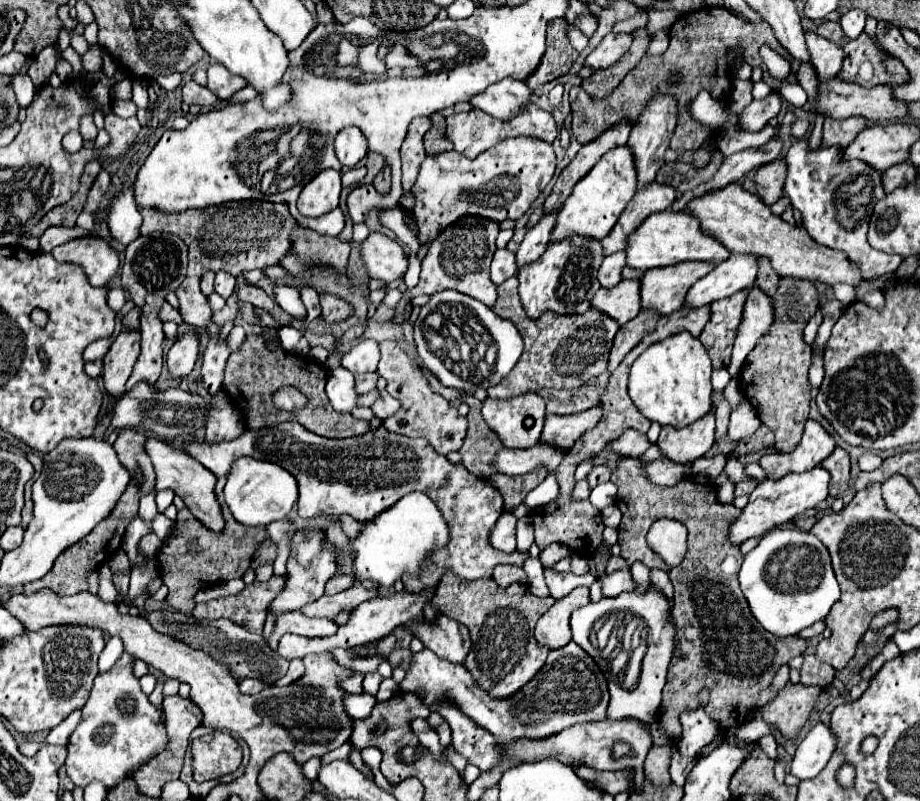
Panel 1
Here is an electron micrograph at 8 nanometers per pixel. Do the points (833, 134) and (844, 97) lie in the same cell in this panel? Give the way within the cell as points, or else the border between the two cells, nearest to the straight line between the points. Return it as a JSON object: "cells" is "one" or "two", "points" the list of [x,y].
{"cells":"two","points":[[825,116],[830,116],[840,121],[855,116],[864,116],[866,117],[866,119],[868,119],[869,124]]}

